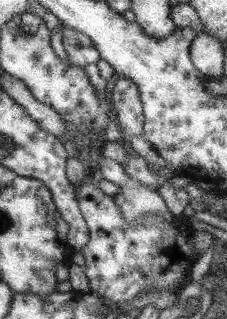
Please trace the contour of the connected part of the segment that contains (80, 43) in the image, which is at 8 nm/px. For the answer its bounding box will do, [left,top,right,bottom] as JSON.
[62,26,101,67]

